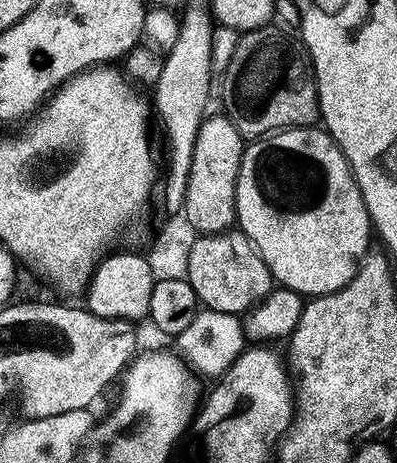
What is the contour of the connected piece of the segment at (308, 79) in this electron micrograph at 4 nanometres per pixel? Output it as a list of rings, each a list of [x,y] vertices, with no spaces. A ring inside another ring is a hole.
[[[279,26],[243,32],[224,81],[223,114],[245,137],[267,137],[288,127],[311,127],[320,119],[316,70],[310,53],[295,34]]]

